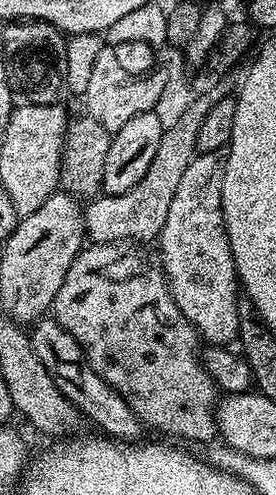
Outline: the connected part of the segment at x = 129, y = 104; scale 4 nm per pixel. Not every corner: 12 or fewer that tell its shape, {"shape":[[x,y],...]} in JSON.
{"shape":[[103,47],[84,93],[87,113],[111,132],[151,112],[165,75],[130,76]]}

